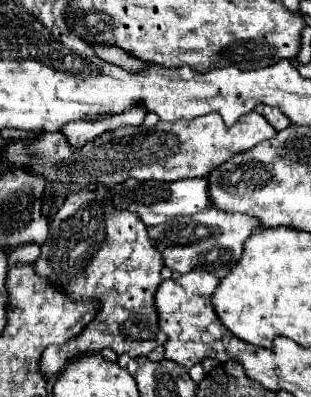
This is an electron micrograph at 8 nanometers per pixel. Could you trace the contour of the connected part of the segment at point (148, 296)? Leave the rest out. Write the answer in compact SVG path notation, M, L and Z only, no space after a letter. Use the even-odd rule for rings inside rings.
M104 187L98 191L80 191L66 197L50 223L48 235L34 263L36 275L48 279L72 299L98 299L102 307L80 335L60 347L50 345L44 349L40 359L44 377L58 375L66 367L66 361L84 353L100 353L110 348L118 355L128 353L130 357L140 357L164 345L166 337L156 325L154 307L154 293L162 283L160 271L164 261L160 253L152 249L146 225L136 213L112 209L108 189Z

